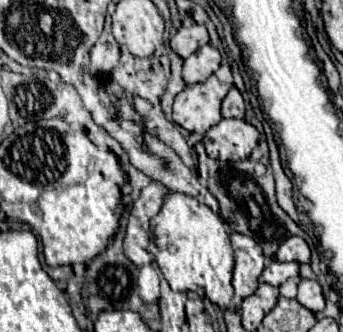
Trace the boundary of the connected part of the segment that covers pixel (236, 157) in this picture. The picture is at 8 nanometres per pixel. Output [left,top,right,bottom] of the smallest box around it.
[204,119,258,161]

